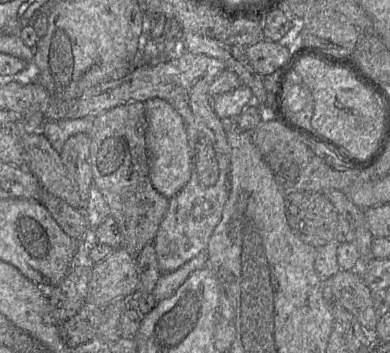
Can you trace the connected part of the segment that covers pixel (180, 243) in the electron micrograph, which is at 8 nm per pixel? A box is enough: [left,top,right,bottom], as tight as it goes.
[153,122,230,275]

